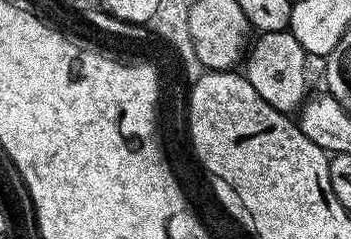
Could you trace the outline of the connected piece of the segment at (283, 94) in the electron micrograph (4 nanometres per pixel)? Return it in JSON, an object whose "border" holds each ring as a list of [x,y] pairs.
{"border":[[[289,29],[276,32],[262,32],[253,39],[248,53],[244,58],[244,76],[256,92],[272,108],[283,112],[294,112],[301,107],[308,97],[306,90],[306,61],[308,55],[306,49],[292,36]]]}

